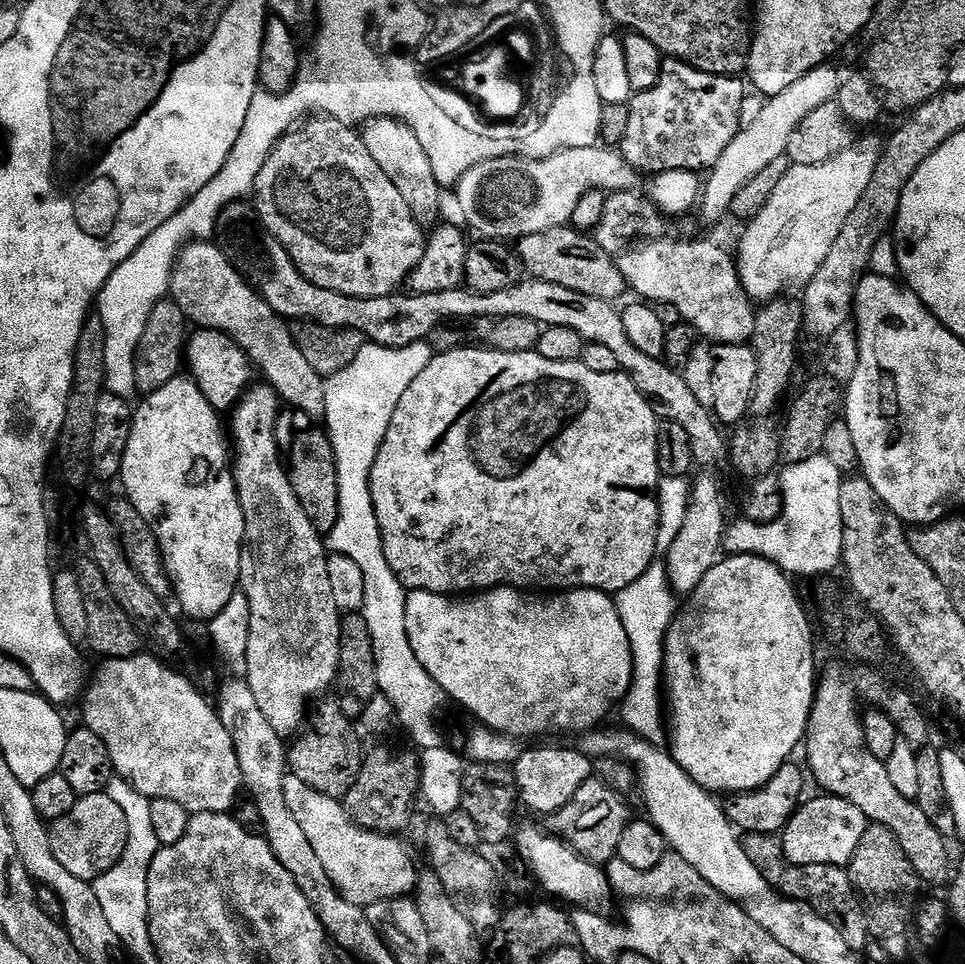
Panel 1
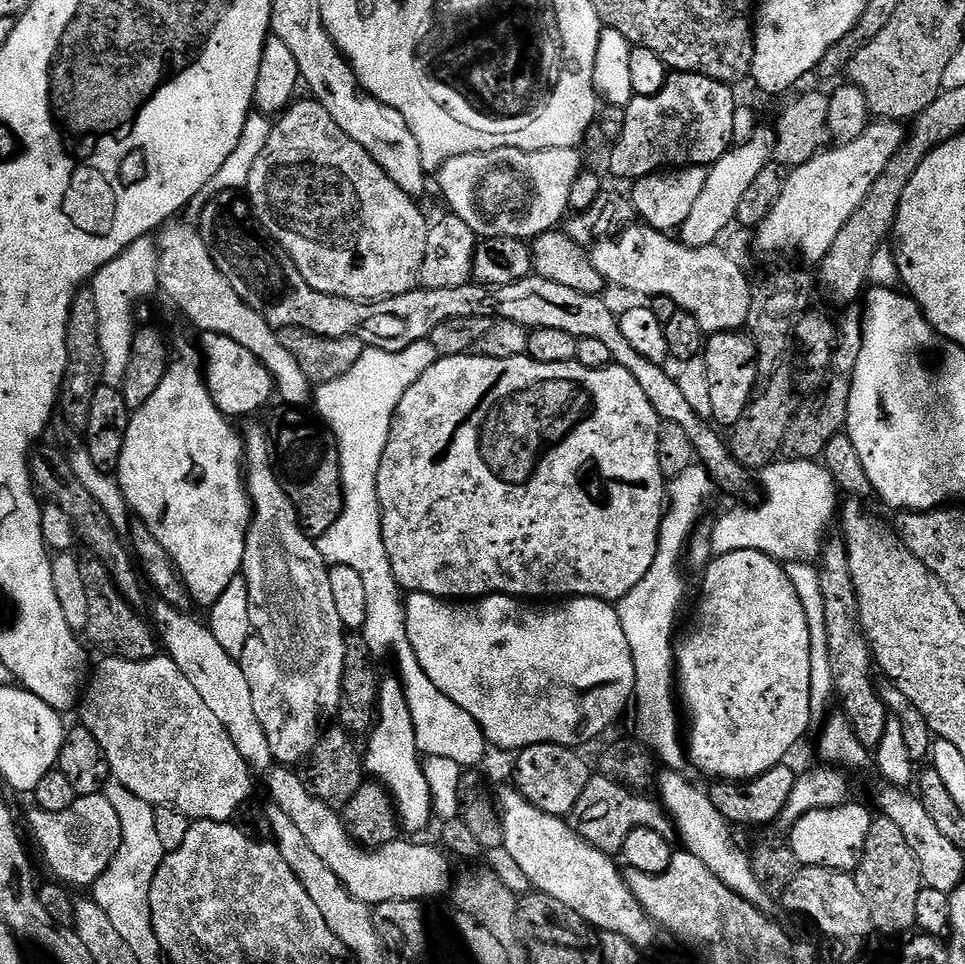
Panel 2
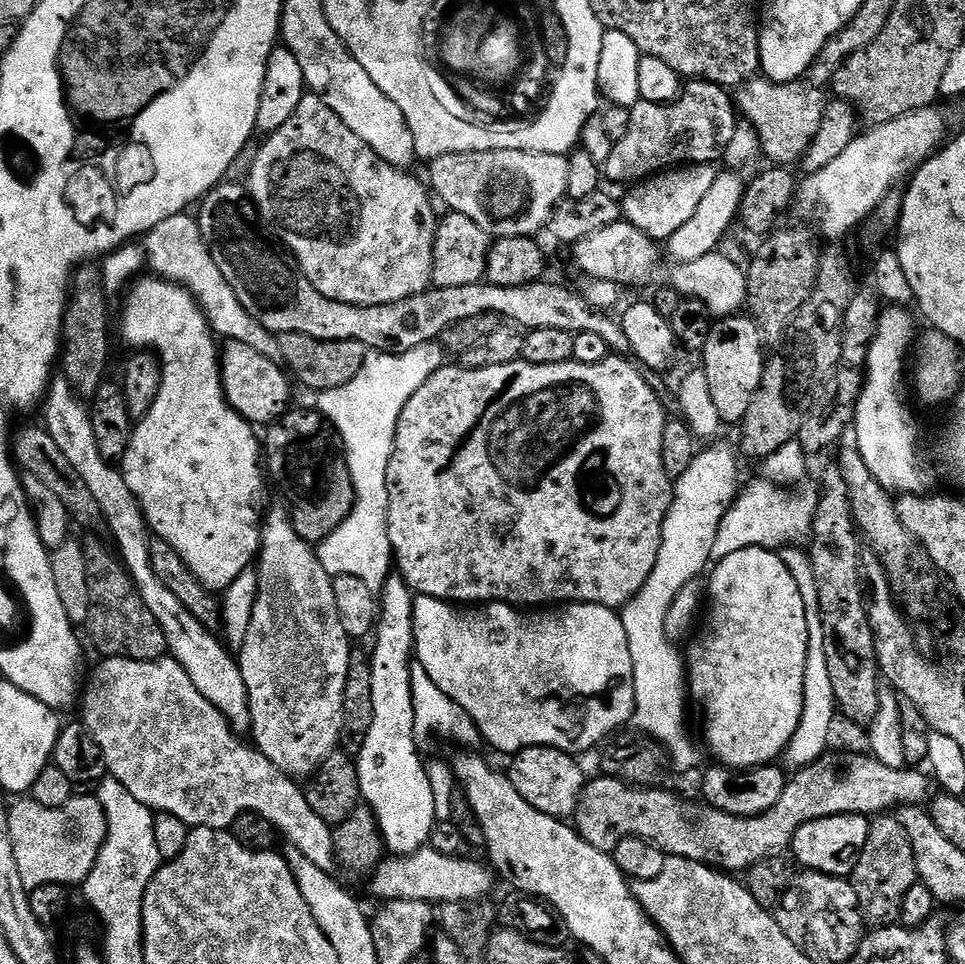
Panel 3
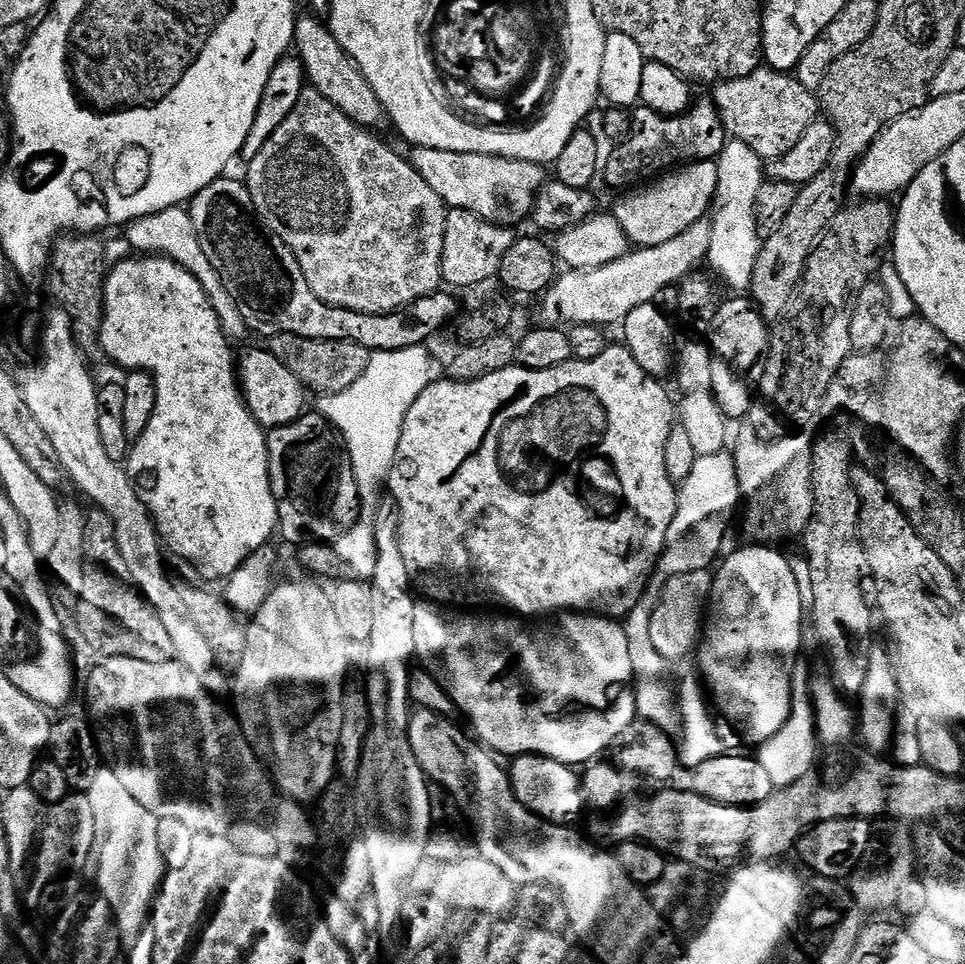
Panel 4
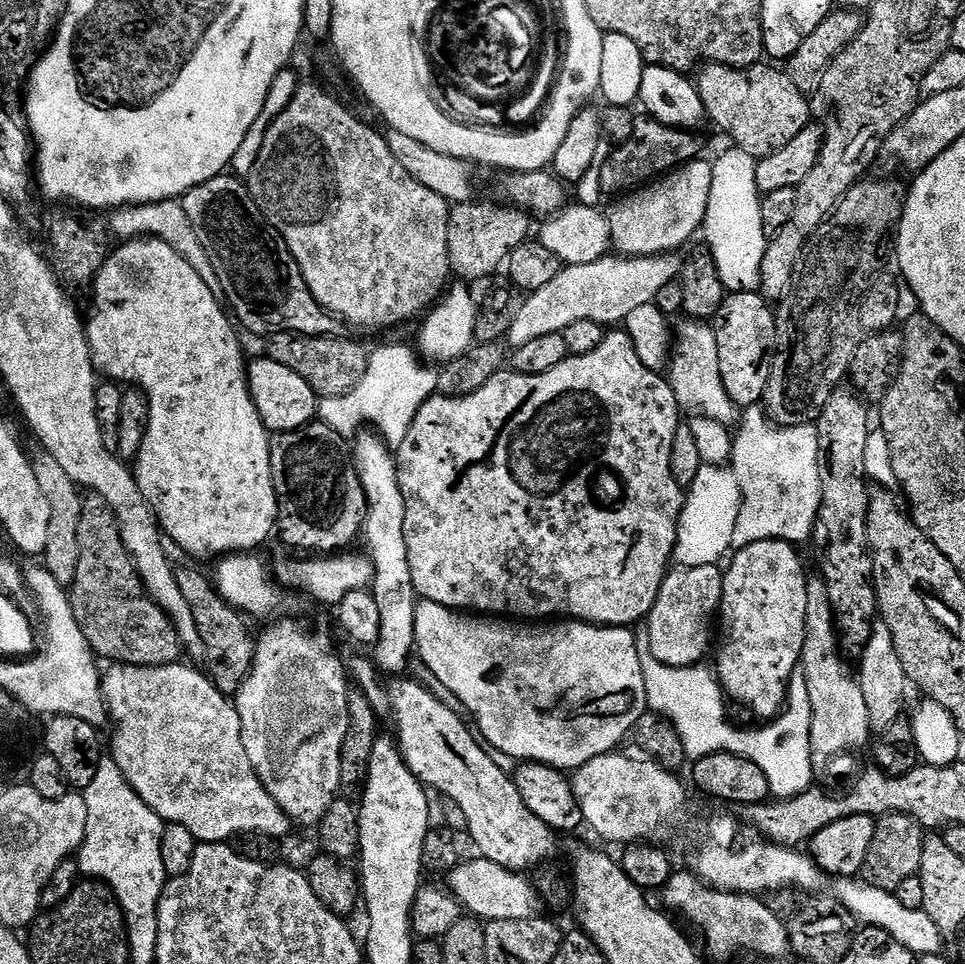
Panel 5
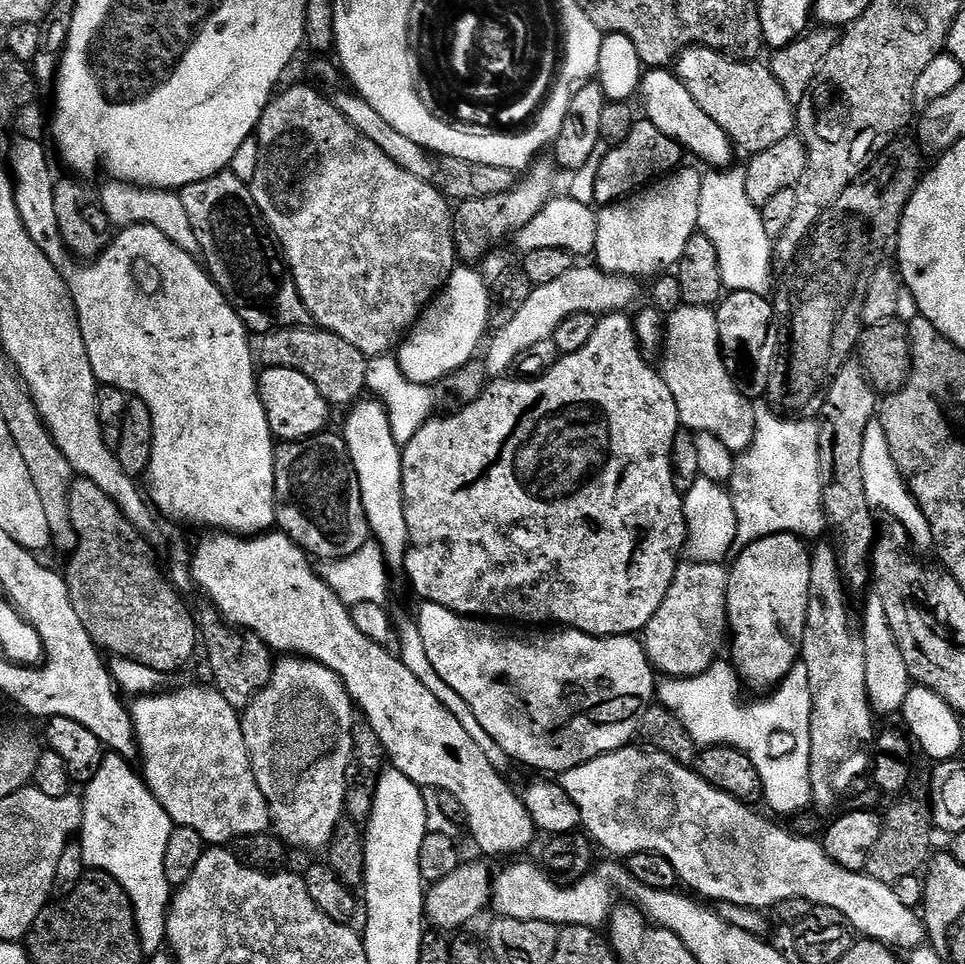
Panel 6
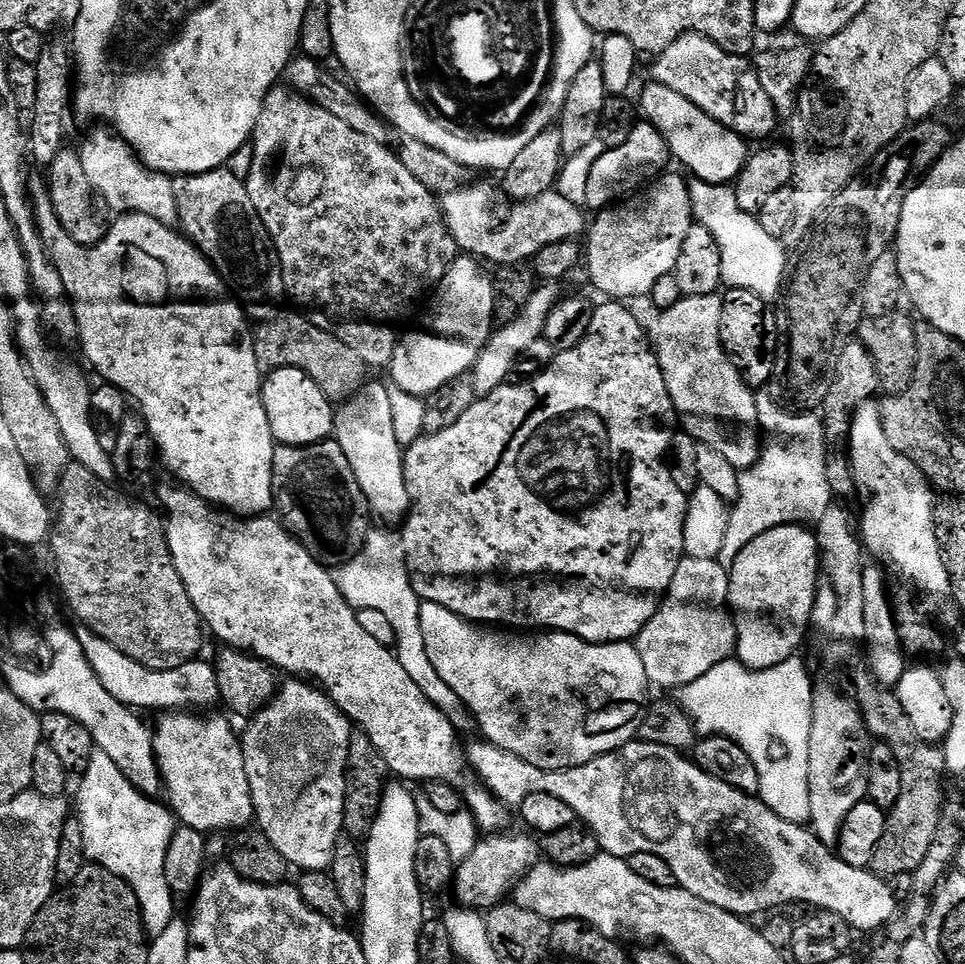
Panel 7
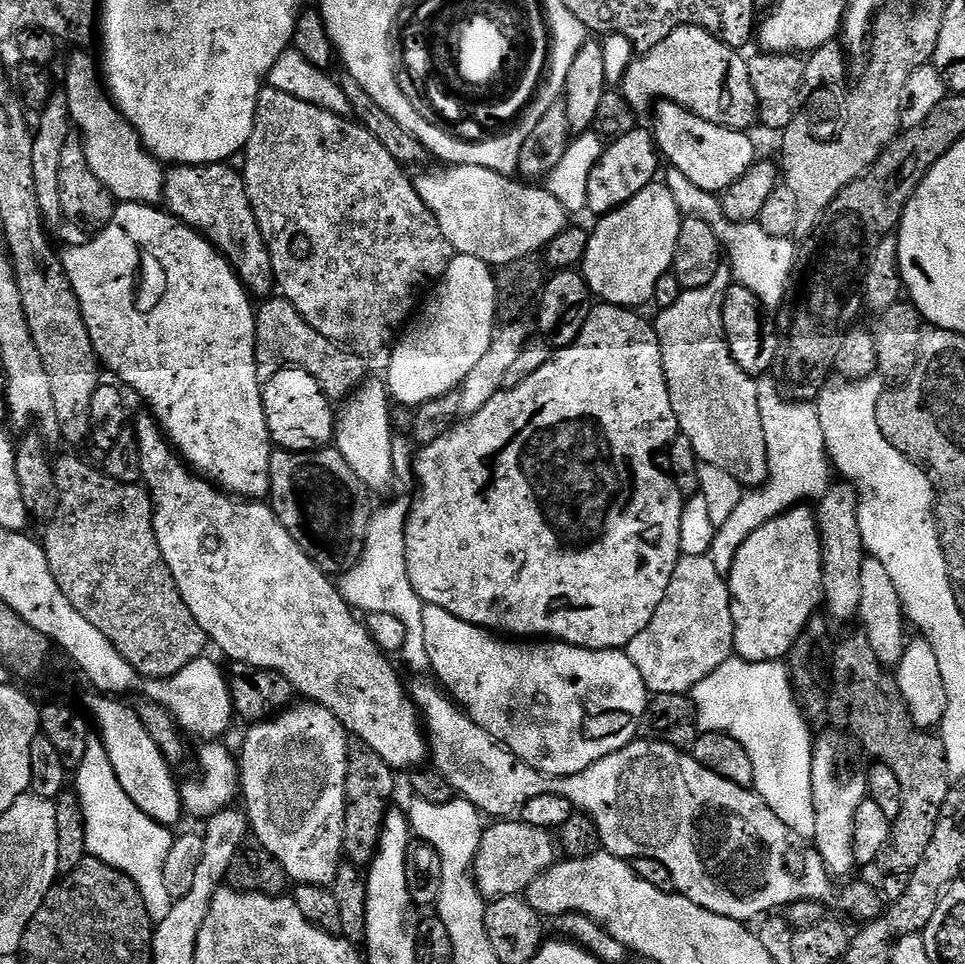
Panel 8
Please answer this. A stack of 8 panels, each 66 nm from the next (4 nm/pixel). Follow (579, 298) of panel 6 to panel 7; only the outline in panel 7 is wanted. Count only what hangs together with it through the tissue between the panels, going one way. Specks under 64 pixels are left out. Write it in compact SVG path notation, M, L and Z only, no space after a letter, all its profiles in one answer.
M541 283L530 298L530 302L526 302L522 314L518 314L518 318L514 318L514 322L499 325L492 335L488 337L488 341L480 349L479 354L476 356L476 362L470 369L470 379L477 397L488 396L494 390L501 388L503 384L509 383L516 364L519 362L520 357L524 355L525 350L535 340L543 337L546 318L554 305L562 299L562 292L559 292L556 288L559 287L555 283Z

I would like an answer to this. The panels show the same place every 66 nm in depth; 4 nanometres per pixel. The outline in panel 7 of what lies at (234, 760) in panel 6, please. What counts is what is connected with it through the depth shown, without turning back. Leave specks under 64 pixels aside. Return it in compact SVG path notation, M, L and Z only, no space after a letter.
M188 710L161 715L157 719L160 721L154 724L152 749L156 752L156 769L160 771L163 795L168 795L167 807L177 821L185 828L205 834L228 834L228 831L247 829L253 823L256 811L244 769L241 737L232 729L233 721L227 715L208 715L212 714L193 714Z

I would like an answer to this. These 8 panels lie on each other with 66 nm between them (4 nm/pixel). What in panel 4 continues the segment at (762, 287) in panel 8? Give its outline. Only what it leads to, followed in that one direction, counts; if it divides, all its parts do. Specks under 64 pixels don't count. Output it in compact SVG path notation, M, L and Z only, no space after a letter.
M729 139L716 160L718 186L714 211L711 213L712 237L707 263L724 278L737 293L744 294L752 287L754 262L758 262L762 238L756 229L756 199L766 179L766 164L746 142Z

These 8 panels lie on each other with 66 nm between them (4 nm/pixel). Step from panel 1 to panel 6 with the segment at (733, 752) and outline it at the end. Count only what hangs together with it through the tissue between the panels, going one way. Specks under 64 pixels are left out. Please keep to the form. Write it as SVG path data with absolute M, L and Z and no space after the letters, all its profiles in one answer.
M778 534L739 549L738 555L728 574L730 664L747 687L772 690L800 660L812 553L801 537Z

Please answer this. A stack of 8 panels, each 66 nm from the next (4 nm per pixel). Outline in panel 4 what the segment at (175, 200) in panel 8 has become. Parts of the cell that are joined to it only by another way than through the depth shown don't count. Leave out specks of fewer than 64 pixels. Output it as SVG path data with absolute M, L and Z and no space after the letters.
M221 178L210 182L199 194L192 197L187 205L190 218L194 222L194 230L198 234L198 242L210 258L210 266L222 278L222 286L226 286L226 294L234 298L242 318L248 326L249 333L265 332L265 337L271 338L277 332L298 334L302 338L318 338L319 340L333 340L334 342L358 342L358 346L366 346L368 351L389 352L390 350L406 350L427 345L428 339L451 318L455 317L456 300L451 291L441 290L431 292L426 298L418 298L404 308L382 314L366 314L346 310L338 306L330 306L310 290L310 282L306 282L306 274L302 274L302 266L298 266L298 258L282 242L282 238L274 235L269 228L260 223L255 213L256 207L250 198L250 190L243 179L228 180Z

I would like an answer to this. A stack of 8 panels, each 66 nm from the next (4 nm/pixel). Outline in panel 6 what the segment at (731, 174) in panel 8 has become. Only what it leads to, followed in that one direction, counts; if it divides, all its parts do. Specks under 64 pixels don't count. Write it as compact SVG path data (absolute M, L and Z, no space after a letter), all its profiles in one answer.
M653 68L645 71L640 78L638 96L639 99L644 99L643 115L647 120L658 126L662 134L677 140L685 153L692 155L693 152L698 159L712 164L708 166L716 170L727 169L733 163L731 160L734 145L726 130L722 130L722 126L718 126L718 122L707 116L702 106L698 106L698 102L694 102L690 90L686 90L683 82L676 77L675 71L668 68Z

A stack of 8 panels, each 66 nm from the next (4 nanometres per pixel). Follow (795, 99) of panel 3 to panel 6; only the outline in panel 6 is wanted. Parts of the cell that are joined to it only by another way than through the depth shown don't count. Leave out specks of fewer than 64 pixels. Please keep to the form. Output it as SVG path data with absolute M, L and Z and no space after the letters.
M685 48L674 61L676 77L690 90L694 102L731 138L733 145L747 154L770 150L782 138L797 131L794 102L778 86L767 63L745 62L712 48Z

